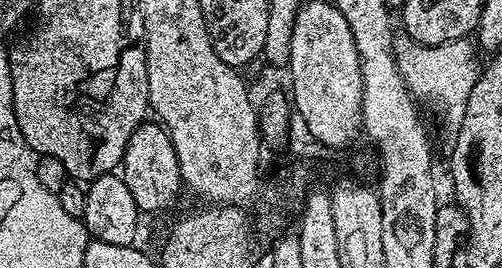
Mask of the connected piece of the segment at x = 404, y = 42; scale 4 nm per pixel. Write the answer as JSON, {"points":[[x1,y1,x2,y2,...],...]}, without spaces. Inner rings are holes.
{"points":[[401,37,396,40,395,54,397,68,405,78,409,92,420,104,433,109,442,137,446,139,446,144,452,145,457,139,459,125,463,125,463,113,467,113,467,97,471,97,471,89,475,89,475,81,483,70,482,60,477,60,479,51,474,40,466,37,447,41,443,45,423,45,411,38]]}

